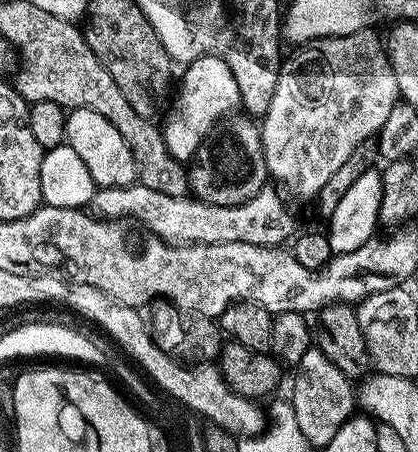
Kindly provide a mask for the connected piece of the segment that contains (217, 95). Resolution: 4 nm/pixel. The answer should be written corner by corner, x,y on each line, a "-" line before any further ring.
222,55
198,56
193,63
186,65
182,72
183,81
180,84
178,81
177,91
165,112
167,121
162,122
161,129
168,153
177,154
177,160
180,162
187,162
206,142
207,135
220,127
219,120
226,121
240,107
241,101
237,78
233,78
233,70

